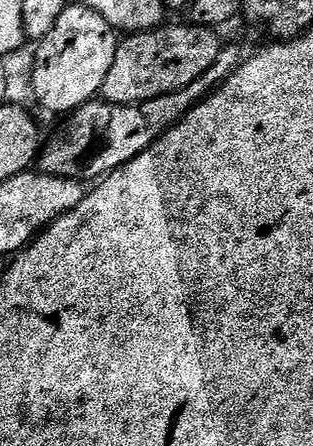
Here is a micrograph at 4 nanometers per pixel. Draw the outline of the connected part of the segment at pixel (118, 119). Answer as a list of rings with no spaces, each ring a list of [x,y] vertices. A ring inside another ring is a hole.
[[[224,44],[217,55],[217,63],[213,63],[201,79],[193,79],[189,87],[181,87],[181,91],[141,101],[138,105],[118,105],[102,99],[87,102],[64,120],[67,122],[63,130],[48,145],[46,142],[42,146],[37,158],[38,168],[50,177],[64,177],[84,183],[98,182],[157,143],[157,139],[161,139],[161,135],[168,133],[178,121],[185,119],[187,112],[197,107],[197,103],[225,84],[229,75],[233,75],[244,60],[244,54],[239,54],[237,46]]]

